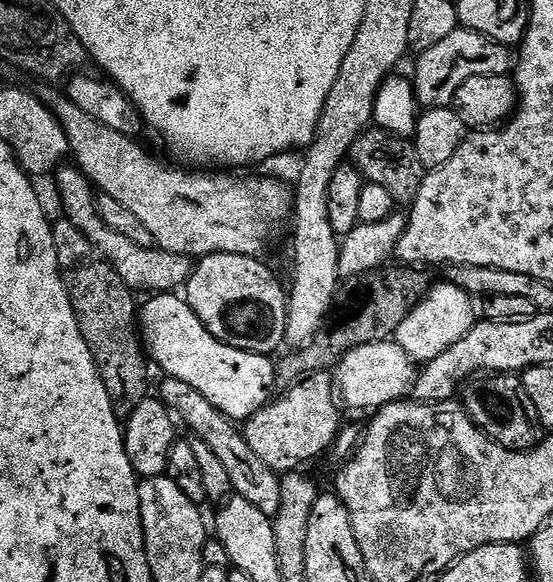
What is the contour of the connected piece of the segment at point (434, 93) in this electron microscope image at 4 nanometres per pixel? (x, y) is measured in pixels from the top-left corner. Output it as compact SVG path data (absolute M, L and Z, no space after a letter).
M464 29L450 33L444 41L439 41L439 45L420 52L416 59L417 68L411 74L411 82L415 99L425 109L452 107L459 85L463 85L463 81L470 77L509 75L515 67L515 55L510 48L483 37L483 33Z

